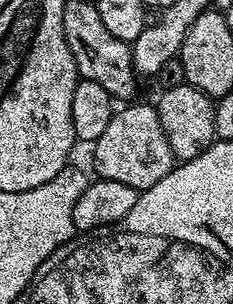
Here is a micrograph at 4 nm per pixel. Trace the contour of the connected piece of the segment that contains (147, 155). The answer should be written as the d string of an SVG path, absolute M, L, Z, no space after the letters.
M135 101L133 104L119 109L108 120L108 128L98 141L93 143L94 170L98 178L116 180L119 184L128 184L128 188L145 192L152 184L160 184L164 176L173 170L176 159L172 148L168 148L168 136L164 136L164 128L160 128L160 116L153 105Z

